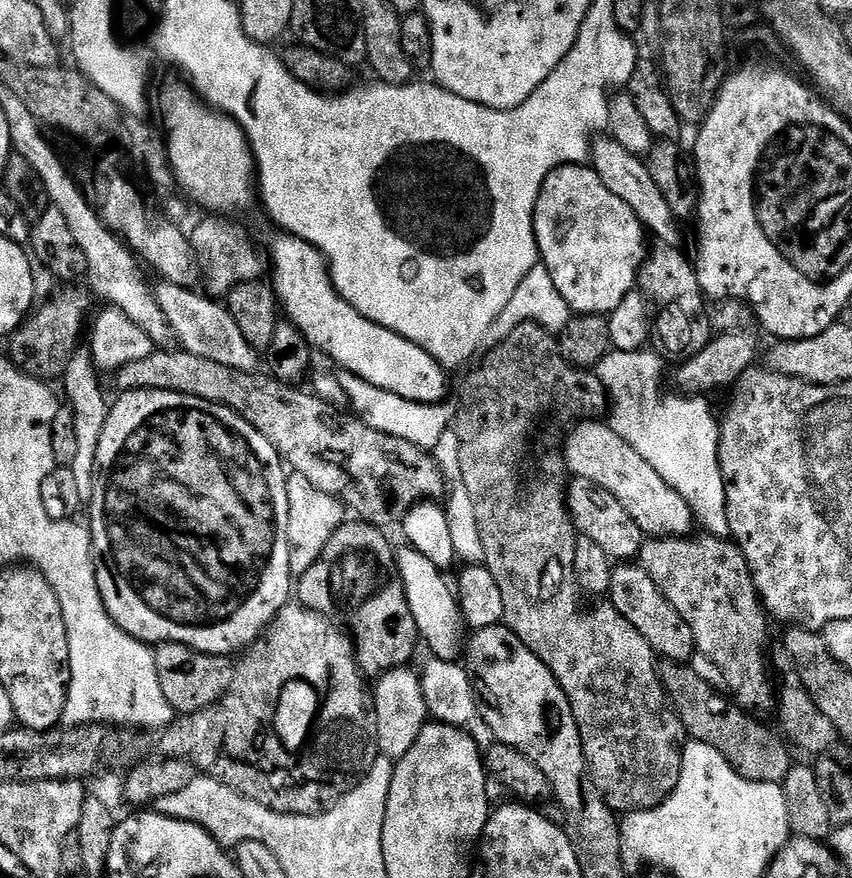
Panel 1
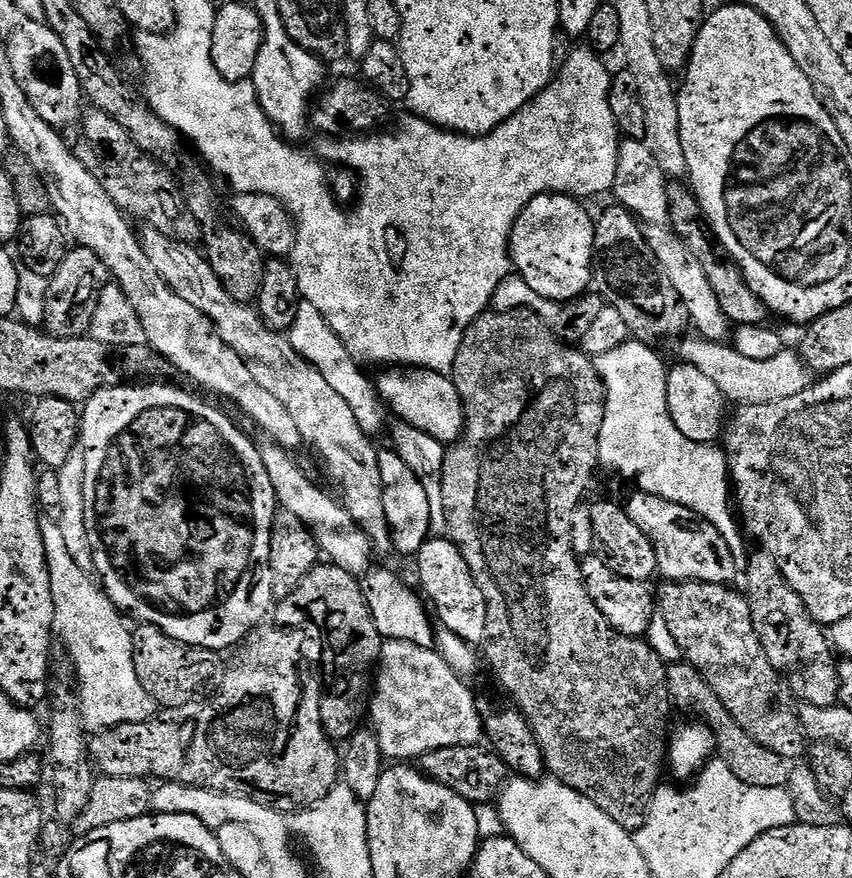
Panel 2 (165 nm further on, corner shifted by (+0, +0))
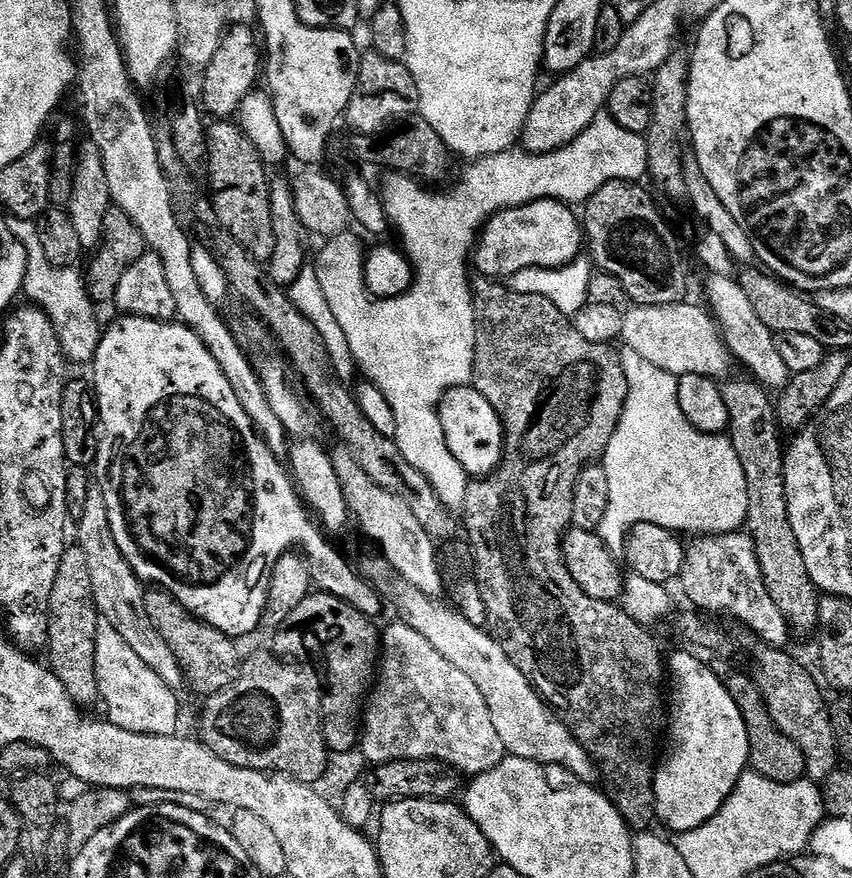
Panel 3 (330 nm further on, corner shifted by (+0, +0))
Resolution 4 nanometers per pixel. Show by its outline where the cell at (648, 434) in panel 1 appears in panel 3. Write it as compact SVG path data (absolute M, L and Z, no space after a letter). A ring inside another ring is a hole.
M647 364L624 365L626 398L618 410L618 426L602 457L602 467L608 478L609 505L600 522L598 534L614 554L625 551L628 531L650 523L676 534L690 532L692 536L728 534L739 531L747 523L748 492L746 476L737 462L725 466L718 479L704 482L702 470L714 470L718 466L718 448L731 449L727 435L698 431L685 415L677 400L678 378L658 367Z

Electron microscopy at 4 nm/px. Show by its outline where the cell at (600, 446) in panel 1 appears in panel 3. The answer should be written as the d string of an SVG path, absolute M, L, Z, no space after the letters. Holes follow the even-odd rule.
M747 532L701 535L685 549L684 564L678 577L683 594L695 609L729 612L747 629L758 634L769 646L787 647L790 625L766 592L755 550L755 540Z

